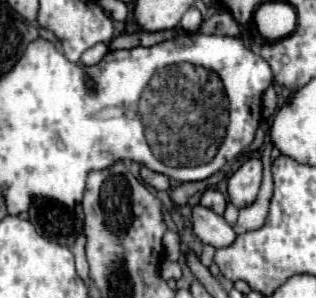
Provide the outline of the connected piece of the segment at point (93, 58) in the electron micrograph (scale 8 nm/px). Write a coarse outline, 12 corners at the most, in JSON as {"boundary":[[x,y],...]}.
{"boundary":[[96,44],[82,54],[82,64],[98,64],[106,52],[106,44]]}

